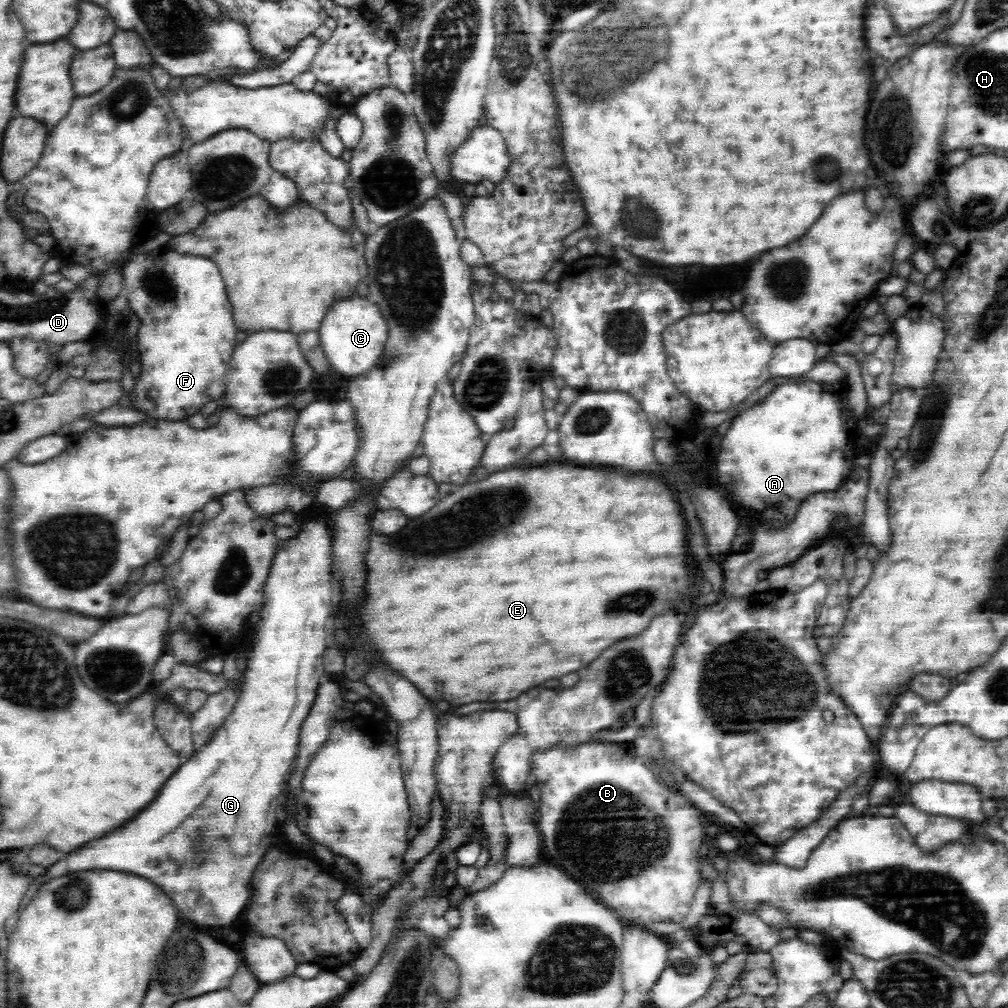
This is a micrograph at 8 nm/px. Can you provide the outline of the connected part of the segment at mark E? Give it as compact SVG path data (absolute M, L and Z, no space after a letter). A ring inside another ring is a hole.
M544 466L544 468L532 468L532 470L506 470L506 472L496 472L492 476L488 476L486 480L472 480L478 484L466 484L460 486L456 492L452 494L444 494L434 505L430 512L424 512L416 518L409 519L404 528L394 532L393 535L383 535L377 532L369 534L369 548L365 551L365 565L368 569L368 574L365 576L366 598L362 600L362 606L357 610L357 616L362 620L362 627L366 628L366 632L362 632L362 642L364 644L374 644L374 648L378 648L378 652L382 652L382 656L386 656L386 664L390 664L390 668L394 668L394 672L402 672L402 676L406 676L426 698L432 700L446 700L452 706L462 706L462 704L470 704L470 702L506 702L506 700L514 700L518 698L522 692L536 688L540 684L544 684L550 678L560 678L564 674L570 674L586 664L590 664L598 652L602 652L606 646L614 644L616 640L624 638L624 636L634 636L642 630L646 630L650 618L660 612L662 608L676 607L679 603L690 594L691 582L688 582L688 570L686 570L686 520L682 516L680 504L676 502L672 490L658 478L652 476L642 476L642 474L616 474L616 472L606 472L606 470L596 470L596 468L570 468L568 466ZM642 590L642 600L634 598L634 592Z

